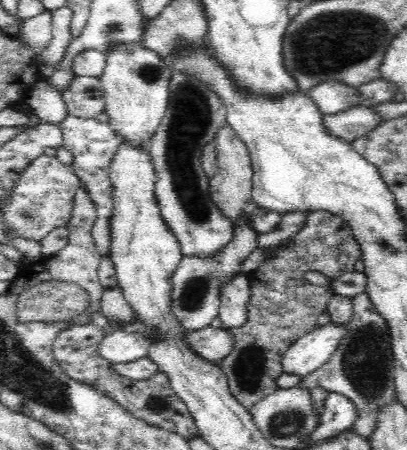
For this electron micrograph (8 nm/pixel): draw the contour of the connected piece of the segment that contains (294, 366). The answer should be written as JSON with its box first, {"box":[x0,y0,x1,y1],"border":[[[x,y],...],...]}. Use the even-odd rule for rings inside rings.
{"box":[281,327,345,377],"border":[[[316,327],[307,337],[301,337],[281,356],[282,373],[309,377],[323,367],[338,346],[345,327]]]}

